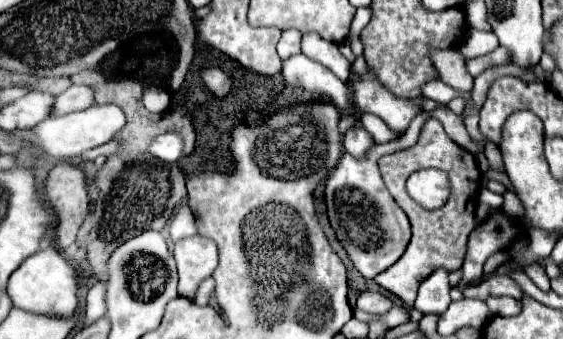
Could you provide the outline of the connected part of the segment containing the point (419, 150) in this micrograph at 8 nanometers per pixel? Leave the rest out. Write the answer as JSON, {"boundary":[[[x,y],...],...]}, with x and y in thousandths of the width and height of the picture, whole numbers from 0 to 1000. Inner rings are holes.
{"boundary":[[[758,354],[737,431],[677,460],[673,501],[680,513],[687,560],[694,566],[702,596],[716,614],[716,625],[726,637],[726,655],[734,667],[734,702],[723,726],[719,749],[694,791],[677,802],[666,820],[666,832],[677,838],[684,855],[698,861],[702,873],[709,873],[716,885],[716,897],[723,909],[730,909],[737,891],[741,850],[744,850],[748,826],[755,826],[776,791],[794,791],[798,802],[819,791],[826,743],[829,743],[829,702],[844,673],[844,614],[847,614],[847,566],[851,566],[851,543],[854,543],[854,507],[851,507],[844,460],[837,448],[815,437],[787,389],[787,366],[780,366],[780,354]],[[748,496],[790,501],[801,531],[801,584],[780,619],[748,614],[744,602],[730,596],[730,578],[719,560],[719,537],[730,519],[730,507],[741,507]]]}

